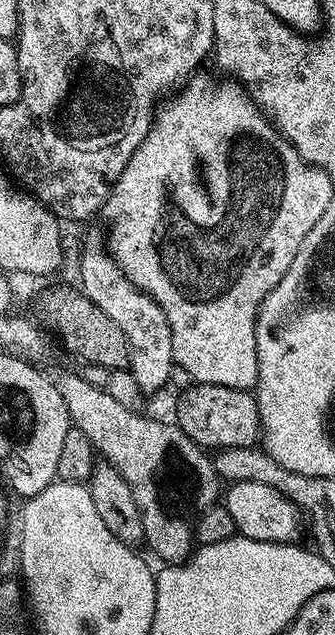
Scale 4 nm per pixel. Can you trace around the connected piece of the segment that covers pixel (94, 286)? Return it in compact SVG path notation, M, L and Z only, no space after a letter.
M92 240L84 248L84 257L80 260L79 291L83 292L90 302L103 310L117 326L122 326L122 334L126 334L126 342L130 350L128 371L134 374L134 382L138 382L141 392L151 394L159 390L163 384L170 381L170 370L174 363L172 358L172 335L170 322L166 322L166 314L144 292L140 292L126 278L123 270L116 265L107 247L96 240Z

